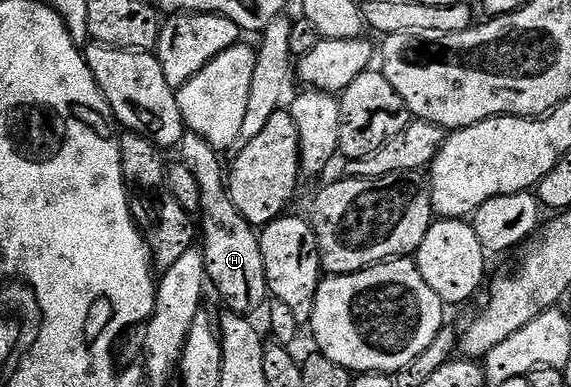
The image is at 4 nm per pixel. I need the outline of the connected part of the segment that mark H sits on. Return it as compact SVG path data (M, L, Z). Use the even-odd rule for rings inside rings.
M184 132L177 146L177 160L185 167L189 167L189 172L193 179L197 179L197 187L200 188L199 213L201 218L203 217L201 248L208 282L213 289L215 285L220 299L227 304L226 308L230 312L252 315L251 313L257 312L259 308L262 310L269 301L265 261L261 259L256 226L250 225L245 215L237 211L228 188L228 178L225 176L225 161L223 165L219 157L222 157L220 150L209 147L209 143L205 143L205 139L201 139L201 135L196 133Z

